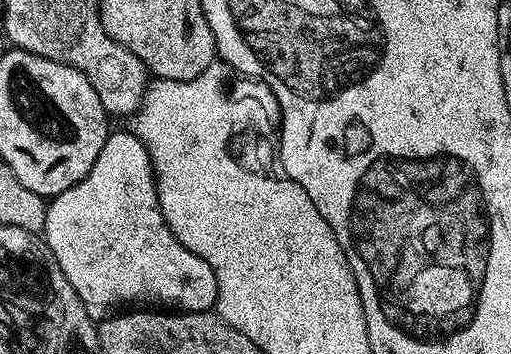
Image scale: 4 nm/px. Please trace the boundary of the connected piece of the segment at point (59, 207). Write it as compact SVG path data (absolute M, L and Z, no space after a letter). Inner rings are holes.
M124 131L124 133L108 132L105 147L101 147L101 155L97 155L97 163L93 163L89 175L85 175L85 179L81 179L65 192L50 198L42 236L53 251L61 271L65 271L65 279L69 279L69 283L73 283L73 291L77 291L85 311L89 311L92 321L96 323L106 321L108 317L126 310L128 307L154 307L159 311L182 311L185 313L205 313L214 310L217 299L217 275L213 275L213 267L209 267L209 263L205 263L205 259L201 259L201 255L193 255L193 251L189 251L189 247L182 245L173 235L173 231L169 231L169 227L159 210L155 172L151 166L149 151L145 151L141 139L137 139L135 134L130 131Z

